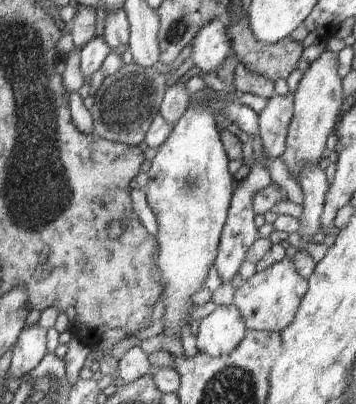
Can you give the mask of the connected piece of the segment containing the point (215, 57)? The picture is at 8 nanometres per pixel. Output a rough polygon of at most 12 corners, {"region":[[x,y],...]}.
{"region":[[224,19],[204,25],[191,58],[210,76],[226,62],[231,41]]}

